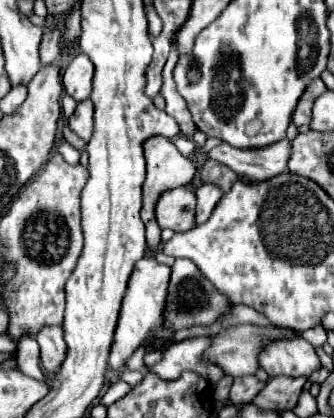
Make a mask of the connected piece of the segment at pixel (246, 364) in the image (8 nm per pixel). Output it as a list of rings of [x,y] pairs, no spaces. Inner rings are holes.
[[[236,325],[236,327],[228,327],[222,329],[220,335],[216,335],[212,339],[212,347],[206,351],[206,357],[220,365],[224,369],[226,375],[232,377],[242,377],[242,375],[254,375],[260,369],[258,357],[262,353],[262,349],[278,339],[292,339],[292,337],[300,337],[296,331],[288,331],[288,329],[280,329],[280,327],[256,327],[256,325]]]

